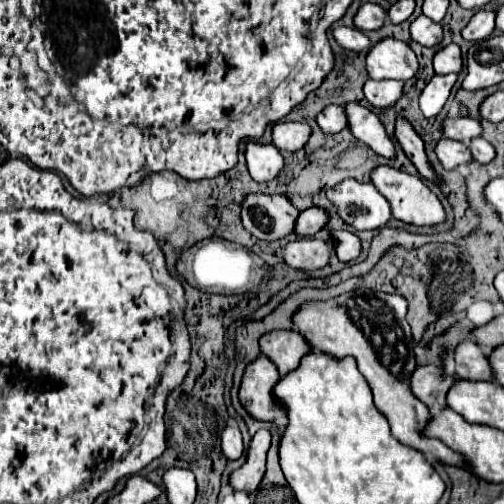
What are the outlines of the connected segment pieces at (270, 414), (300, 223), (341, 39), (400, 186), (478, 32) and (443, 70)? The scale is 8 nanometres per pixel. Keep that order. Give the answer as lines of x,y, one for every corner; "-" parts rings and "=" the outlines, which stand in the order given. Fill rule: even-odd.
260,355
254,363
250,363
244,371
240,385
240,401
246,411
258,421
274,421
274,401
272,389
280,381
278,367
266,357
=
310,207
300,213
300,217
296,221
296,235
298,237
312,237
320,229
324,229
328,225
328,221
330,221
330,215
324,209
=
336,27
334,31
334,37
336,41
344,47
344,49
350,49
350,51
368,51
372,47
370,39
360,31
360,29
350,29
350,27
=
382,165
372,171
372,183
392,205
392,213
396,219
416,225
416,227
432,227
432,225
440,225
446,221
446,211
444,211
440,199
424,185
424,181
420,177
412,177
400,169
=
478,11
470,23
466,25
466,29
462,31
462,37
466,41
482,41
486,37
490,37
496,29
496,13
494,11
=
450,43
448,47
440,49
436,55
434,55
434,71
438,75
448,75
448,73
460,73
464,67
464,61
462,61
462,51
456,43

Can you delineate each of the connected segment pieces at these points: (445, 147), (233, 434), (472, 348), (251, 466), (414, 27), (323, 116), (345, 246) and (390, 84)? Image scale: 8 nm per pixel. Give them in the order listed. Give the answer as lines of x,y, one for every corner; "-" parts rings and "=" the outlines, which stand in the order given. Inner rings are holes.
440,139
436,145
436,155
446,171
452,171
452,169
472,161
470,149
464,143
452,141
452,139
=
226,427
222,431
222,451
230,461
242,457
244,443
242,443
242,435
238,427
=
464,341
456,349
456,373
460,379
468,381
494,381
494,371
490,369
488,357
474,341
=
260,429
252,437
246,463
230,475
230,485
236,491
254,493
258,489
258,485
260,485
260,481
266,473
266,453
268,453
268,449
270,449
270,431
=
420,15
412,25
410,25
410,35
414,41
418,41
424,47
434,47
442,41
442,25
430,21
428,17
=
330,105
328,109
324,109
318,115
318,125
322,127
324,133
340,133
342,129
348,129
348,121
346,121
346,109
338,107
338,105
=
334,231
334,239
336,239
334,251
336,251
340,261
350,263
350,261
356,261
360,257
362,243
360,243
358,235
354,235
350,231
=
368,79
364,85
364,95
376,109
394,107
396,101
402,97
404,81
374,81

